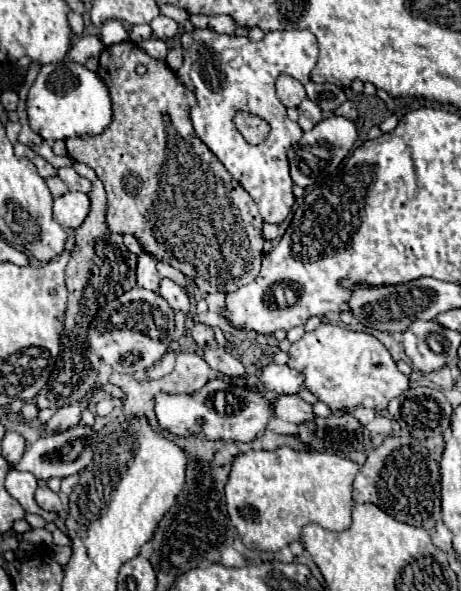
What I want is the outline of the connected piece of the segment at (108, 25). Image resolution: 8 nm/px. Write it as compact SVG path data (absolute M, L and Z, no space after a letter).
M108 19L102 29L100 29L100 41L108 47L114 43L122 43L128 41L128 31L124 29L124 25L118 19Z

